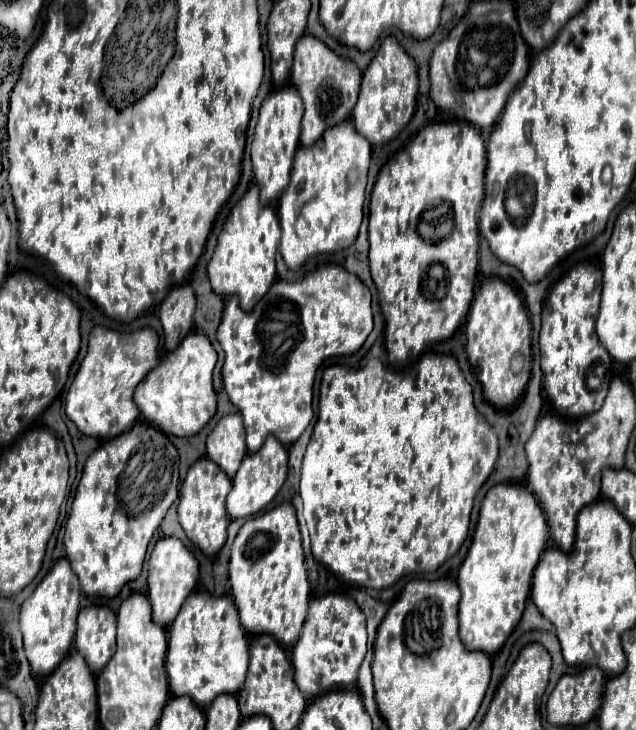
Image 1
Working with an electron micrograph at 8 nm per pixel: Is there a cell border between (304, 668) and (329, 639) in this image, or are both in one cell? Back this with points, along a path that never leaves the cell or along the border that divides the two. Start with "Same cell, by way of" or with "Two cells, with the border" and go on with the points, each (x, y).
Same cell, by way of (304, 665)

